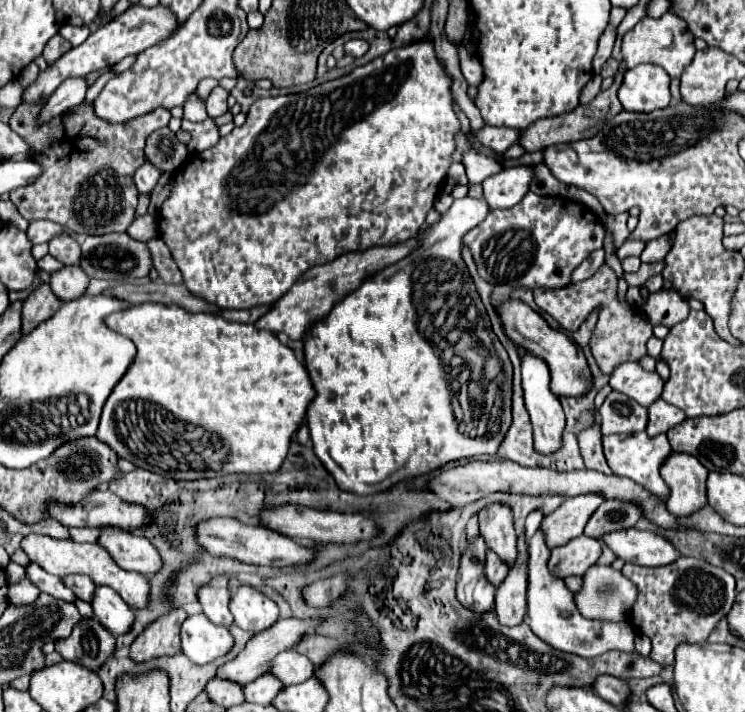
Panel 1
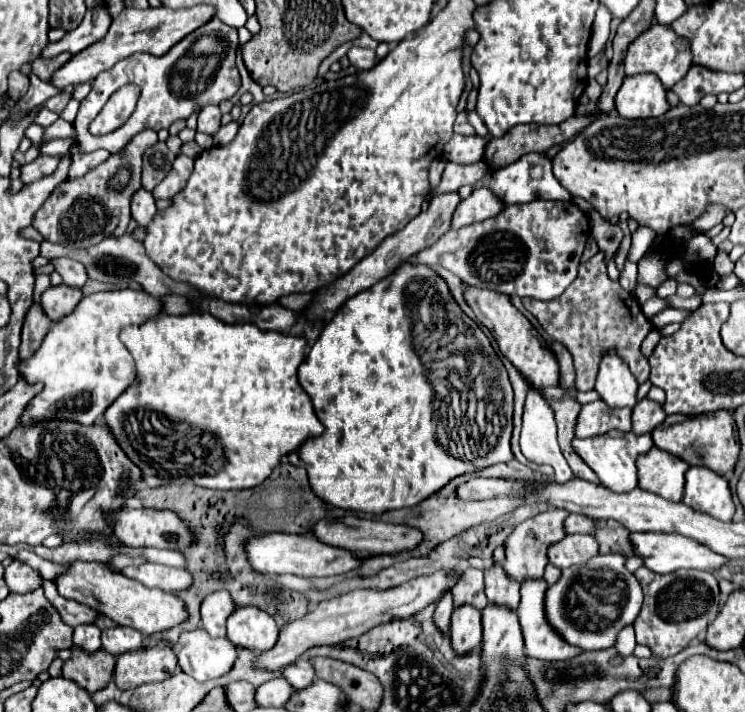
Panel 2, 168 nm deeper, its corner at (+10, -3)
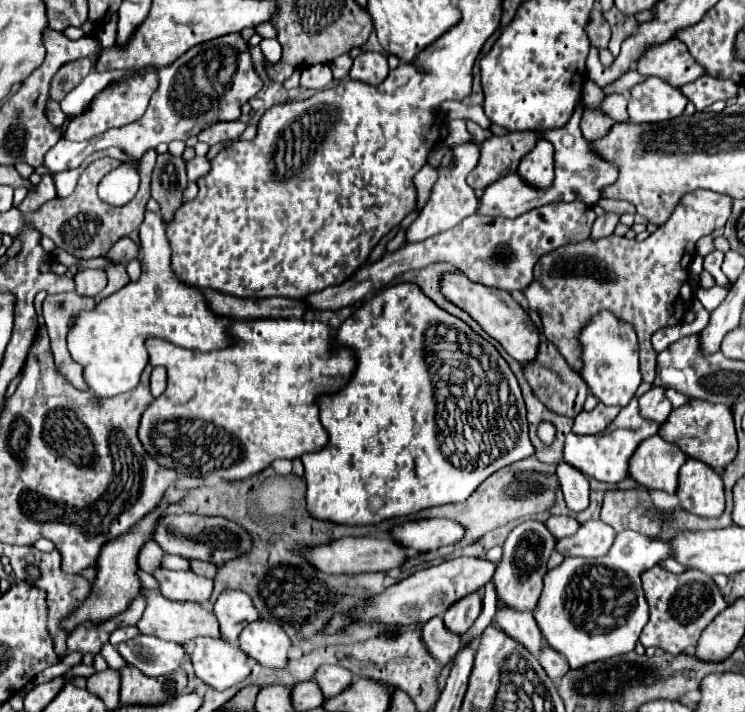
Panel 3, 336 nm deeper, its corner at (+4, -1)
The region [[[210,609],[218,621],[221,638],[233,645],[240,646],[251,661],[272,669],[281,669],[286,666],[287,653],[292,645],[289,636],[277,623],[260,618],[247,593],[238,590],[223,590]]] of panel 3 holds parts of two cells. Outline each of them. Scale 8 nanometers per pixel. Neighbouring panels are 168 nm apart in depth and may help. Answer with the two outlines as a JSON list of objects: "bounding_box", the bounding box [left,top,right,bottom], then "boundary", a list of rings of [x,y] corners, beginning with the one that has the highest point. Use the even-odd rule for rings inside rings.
[{"bounding_box":[210,590,260,646],"boundary":[[[223,590],[210,609],[218,621],[221,638],[236,646],[243,628],[260,619],[251,597],[238,590]]]},{"bounding_box":[238,618,291,669],"boundary":[[[261,618],[244,627],[238,637],[238,646],[251,661],[272,669],[286,666],[291,645],[283,627]]]}]

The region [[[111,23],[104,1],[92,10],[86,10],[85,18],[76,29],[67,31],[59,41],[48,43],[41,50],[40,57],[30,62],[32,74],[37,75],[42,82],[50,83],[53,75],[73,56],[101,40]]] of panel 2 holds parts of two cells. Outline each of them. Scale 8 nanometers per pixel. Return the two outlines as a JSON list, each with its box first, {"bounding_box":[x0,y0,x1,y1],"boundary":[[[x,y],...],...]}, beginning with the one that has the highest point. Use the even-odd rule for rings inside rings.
[{"bounding_box":[40,1,111,60],"boundary":[[[101,1],[92,10],[86,10],[85,18],[76,29],[67,31],[59,41],[48,43],[41,50],[40,57],[48,60],[64,52],[69,52],[75,56],[83,49],[88,49],[88,47],[101,40],[109,30],[111,23],[107,4]]]},{"bounding_box":[30,52,73,83],"boundary":[[[69,52],[61,53],[57,55],[57,57],[48,60],[37,57],[37,59],[30,62],[30,65],[32,65],[32,74],[37,75],[42,82],[50,83],[53,75],[56,74],[63,65],[66,65],[72,57],[73,55]]]}]

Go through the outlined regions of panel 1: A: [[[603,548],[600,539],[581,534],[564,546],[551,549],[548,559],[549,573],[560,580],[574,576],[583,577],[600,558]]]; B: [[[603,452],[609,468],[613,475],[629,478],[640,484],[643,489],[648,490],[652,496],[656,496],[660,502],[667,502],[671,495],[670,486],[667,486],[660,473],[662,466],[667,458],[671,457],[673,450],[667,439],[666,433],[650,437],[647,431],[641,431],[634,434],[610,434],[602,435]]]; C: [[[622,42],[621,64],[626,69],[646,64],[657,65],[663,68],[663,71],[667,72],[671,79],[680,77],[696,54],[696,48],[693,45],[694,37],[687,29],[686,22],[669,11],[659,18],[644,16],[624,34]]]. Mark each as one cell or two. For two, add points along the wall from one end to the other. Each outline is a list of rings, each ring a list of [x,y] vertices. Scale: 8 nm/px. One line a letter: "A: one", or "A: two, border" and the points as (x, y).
A: one
B: one
C: one

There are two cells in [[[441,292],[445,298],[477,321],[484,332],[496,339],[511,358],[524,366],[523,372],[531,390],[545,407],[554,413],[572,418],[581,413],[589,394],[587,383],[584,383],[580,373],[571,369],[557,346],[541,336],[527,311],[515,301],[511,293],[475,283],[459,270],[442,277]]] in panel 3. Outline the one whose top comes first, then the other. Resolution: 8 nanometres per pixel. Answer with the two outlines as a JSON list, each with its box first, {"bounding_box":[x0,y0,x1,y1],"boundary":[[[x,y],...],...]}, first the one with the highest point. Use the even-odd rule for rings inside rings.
[{"bounding_box":[441,270,541,366],"boundary":[[[459,270],[445,274],[441,280],[441,292],[460,309],[466,311],[487,335],[499,342],[511,358],[525,366],[536,359],[541,340],[540,331],[531,321],[527,311],[513,298],[511,293],[494,287],[475,283]]]},{"bounding_box":[523,337,589,418],"boundary":[[[541,337],[536,359],[527,363],[523,367],[523,372],[533,393],[550,411],[572,418],[581,413],[585,399],[589,394],[587,383],[584,383],[580,373],[571,369],[567,360],[564,359],[563,355],[560,355],[557,346],[548,341],[547,338]]]}]

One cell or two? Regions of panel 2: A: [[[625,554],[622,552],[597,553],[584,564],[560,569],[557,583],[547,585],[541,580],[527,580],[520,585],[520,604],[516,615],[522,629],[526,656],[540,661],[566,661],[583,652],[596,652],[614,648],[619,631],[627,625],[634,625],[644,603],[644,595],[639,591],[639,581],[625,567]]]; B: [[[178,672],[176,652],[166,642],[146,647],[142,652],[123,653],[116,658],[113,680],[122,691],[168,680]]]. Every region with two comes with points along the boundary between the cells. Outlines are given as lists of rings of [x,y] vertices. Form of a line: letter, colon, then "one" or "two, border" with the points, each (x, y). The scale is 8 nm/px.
A: two, border (548, 586), (544, 592), (543, 605), (546, 622), (562, 640), (583, 651)
B: one

